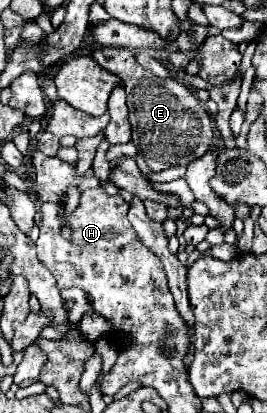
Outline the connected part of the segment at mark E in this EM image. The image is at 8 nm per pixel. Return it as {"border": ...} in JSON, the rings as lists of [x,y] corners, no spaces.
{"border":[[[95,47],[89,51],[89,57],[125,81],[129,121],[133,129],[131,143],[139,149],[139,155],[143,155],[151,171],[159,173],[175,165],[187,165],[211,149],[215,139],[213,117],[205,111],[203,101],[199,101],[189,87],[175,79],[159,79],[151,71],[143,69],[137,63],[135,49]]]}

